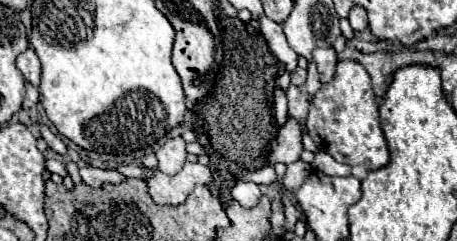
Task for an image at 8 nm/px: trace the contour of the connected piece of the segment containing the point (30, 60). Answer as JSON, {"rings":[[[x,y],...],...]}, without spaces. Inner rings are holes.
{"rings":[[[27,49],[23,51],[19,57],[17,57],[17,69],[23,73],[23,77],[33,85],[33,87],[39,87],[39,79],[41,79],[41,61],[39,57],[35,55],[33,49]]]}

